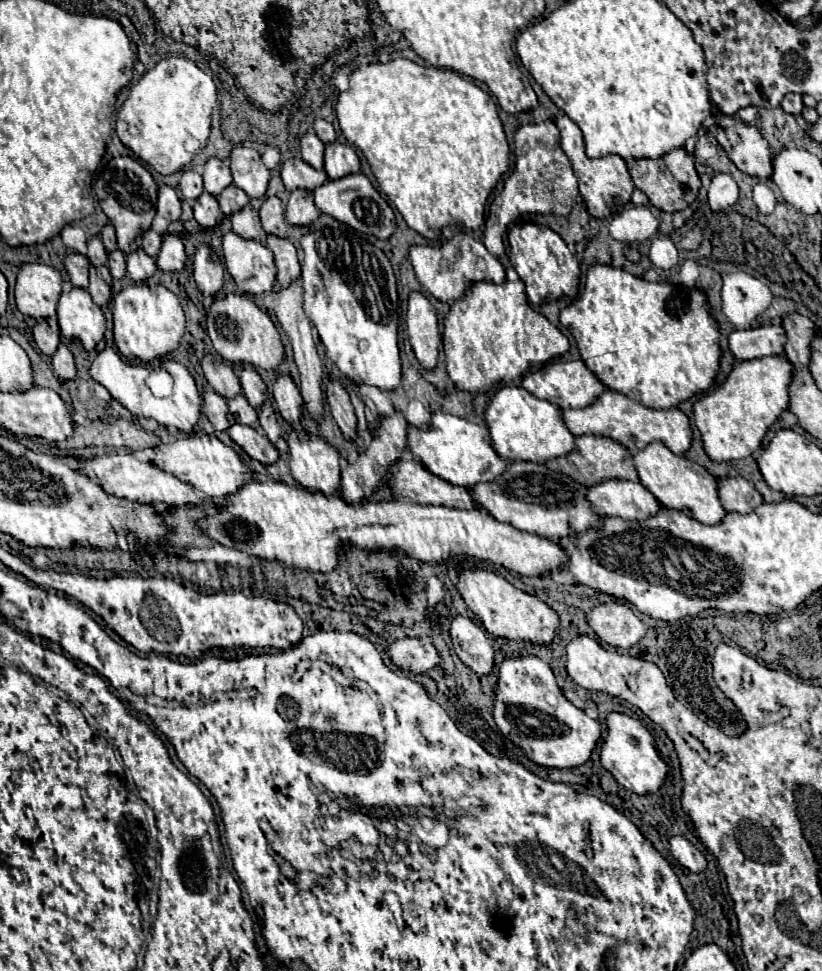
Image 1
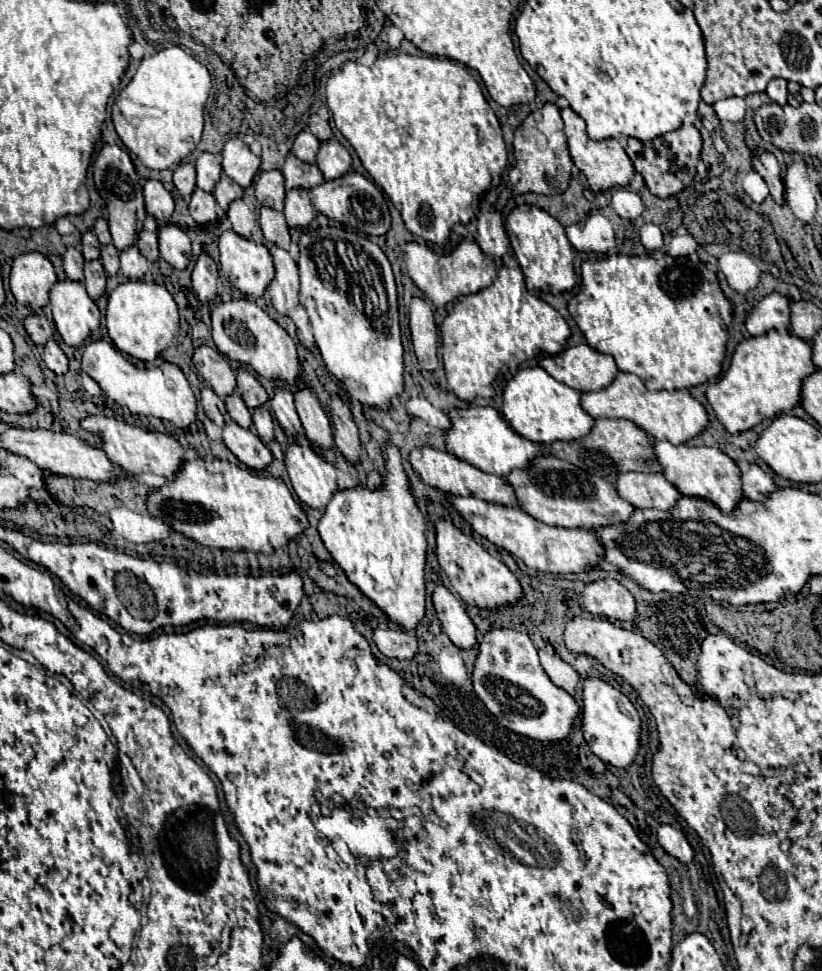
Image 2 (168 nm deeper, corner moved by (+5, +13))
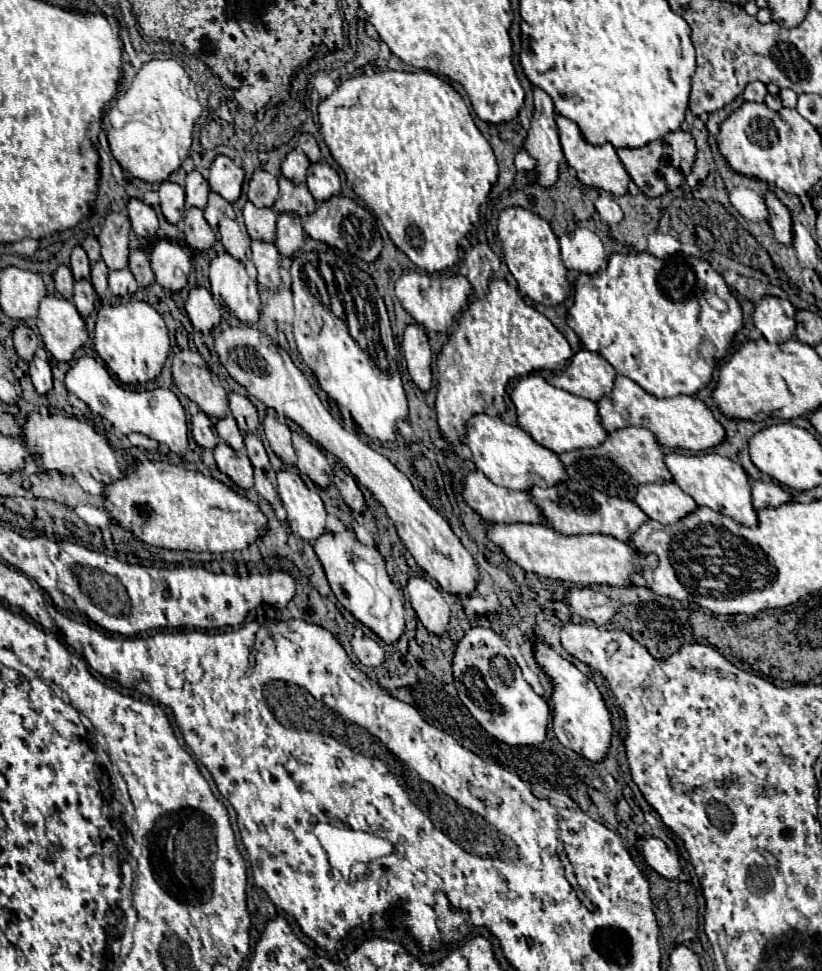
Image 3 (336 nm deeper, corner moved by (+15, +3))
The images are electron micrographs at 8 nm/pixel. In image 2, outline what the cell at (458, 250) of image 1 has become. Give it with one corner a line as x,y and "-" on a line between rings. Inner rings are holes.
461,241
457,249
453,249
447,255
437,255
435,251
419,243
407,243
405,245
405,265
407,265
407,273
413,279
413,283
437,307
445,307
447,303
455,301
461,295
477,293
489,287
495,279
493,259
487,259
487,255
483,255
479,245
471,241

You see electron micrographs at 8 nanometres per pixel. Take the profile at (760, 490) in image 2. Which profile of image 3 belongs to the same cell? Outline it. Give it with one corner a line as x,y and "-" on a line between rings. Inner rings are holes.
753,481
751,483
751,499
753,499
755,509
765,509
765,507
779,507
783,503
789,503
793,497
775,483

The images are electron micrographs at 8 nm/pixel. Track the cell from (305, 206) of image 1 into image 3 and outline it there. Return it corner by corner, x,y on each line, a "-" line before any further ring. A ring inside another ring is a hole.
279,213
277,215
277,249
281,255
295,255
305,243
301,217
297,213

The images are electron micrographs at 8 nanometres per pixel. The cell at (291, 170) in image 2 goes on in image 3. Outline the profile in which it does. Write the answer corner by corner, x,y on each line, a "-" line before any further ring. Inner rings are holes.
279,175
279,199
273,205
273,211
277,211
277,213
291,211
291,213
305,217
305,215
313,213
315,209
317,209
317,203
311,197
307,185
295,185
293,181

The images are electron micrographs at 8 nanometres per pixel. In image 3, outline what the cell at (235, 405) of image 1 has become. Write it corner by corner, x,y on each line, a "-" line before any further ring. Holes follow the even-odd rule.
231,415
219,419
219,421
215,423
215,429
217,429
219,437
221,437
227,445
231,445
235,451
245,451
243,435
241,435
241,431
239,431
239,427
237,427
237,421
235,421

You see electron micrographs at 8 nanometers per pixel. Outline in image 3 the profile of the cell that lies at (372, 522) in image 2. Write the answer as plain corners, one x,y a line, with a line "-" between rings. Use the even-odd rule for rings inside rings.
345,529
341,533
325,531
317,541
313,541
313,549
339,603
351,611
355,619
367,625
379,639
385,643
395,643
405,629
403,593
387,573
385,557
379,553
377,545
365,545
355,537
353,529

